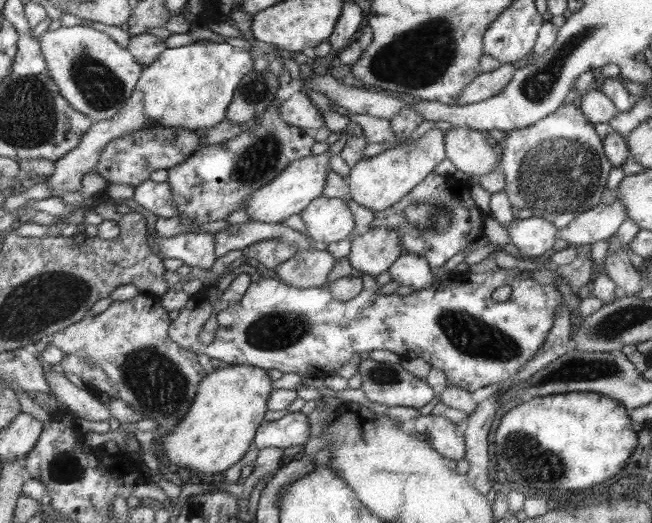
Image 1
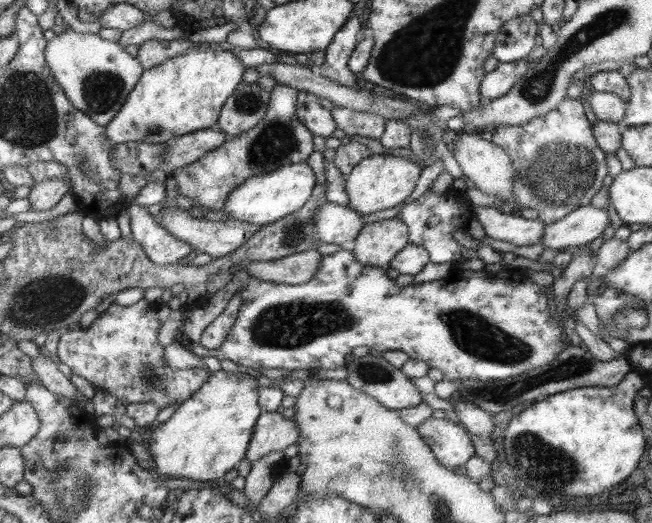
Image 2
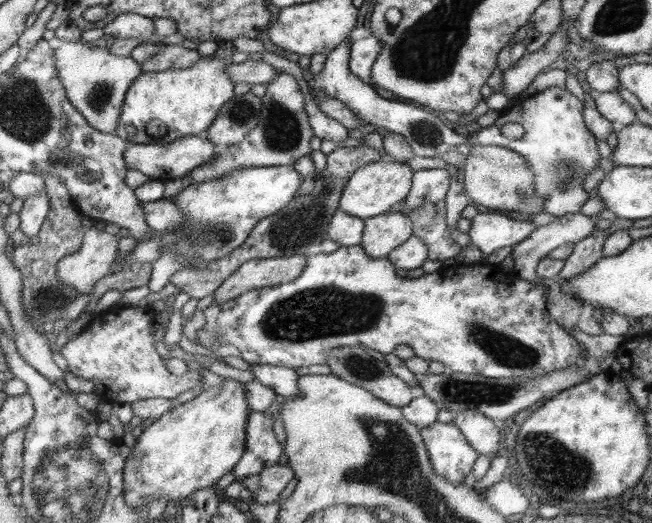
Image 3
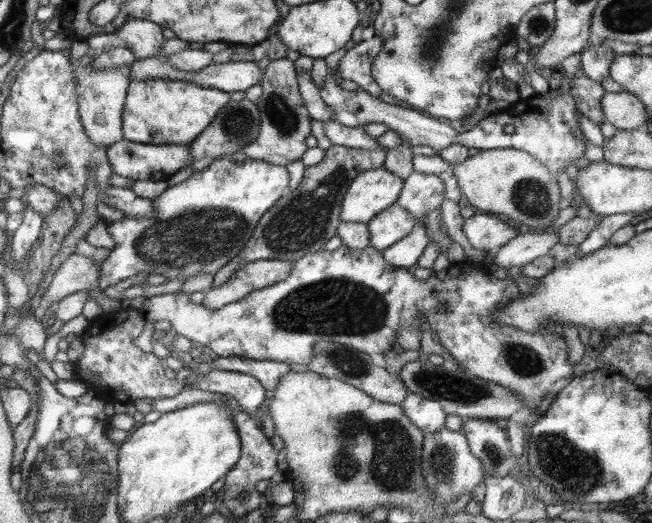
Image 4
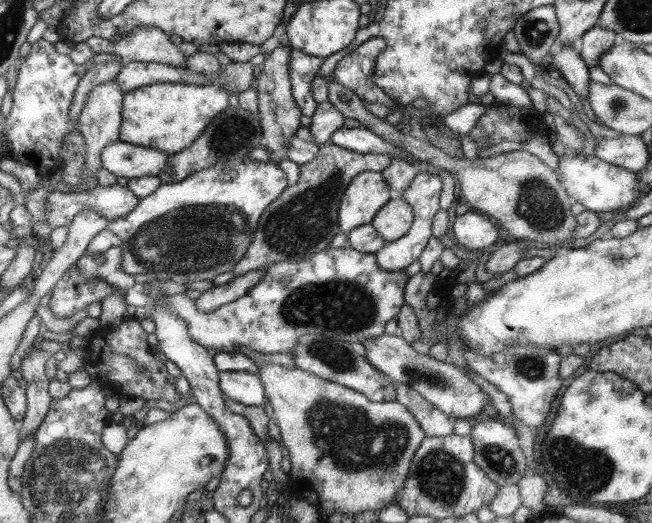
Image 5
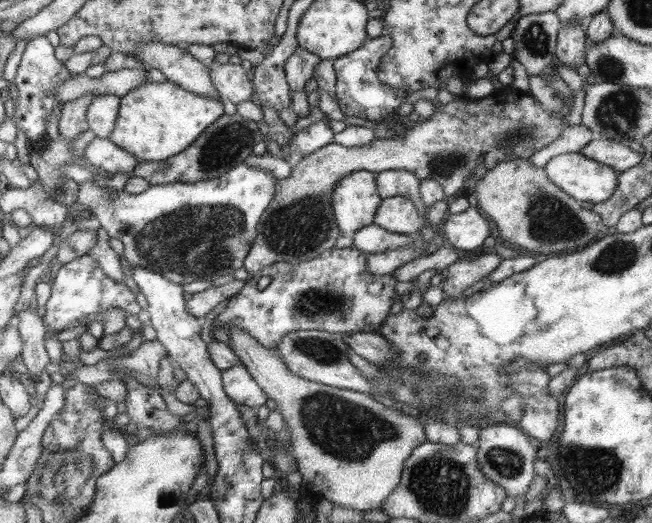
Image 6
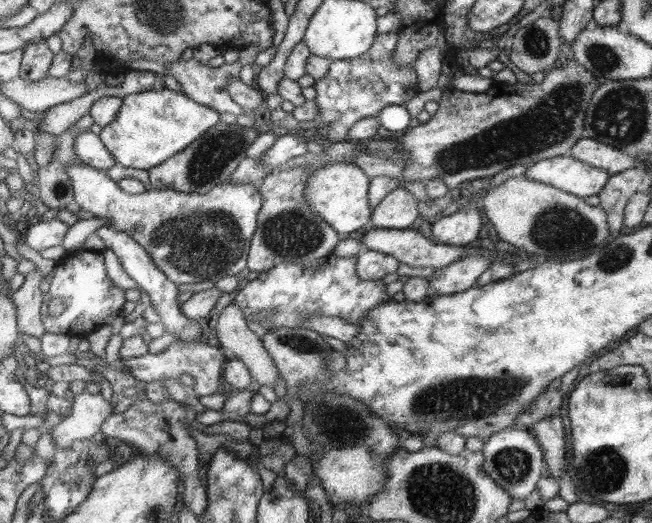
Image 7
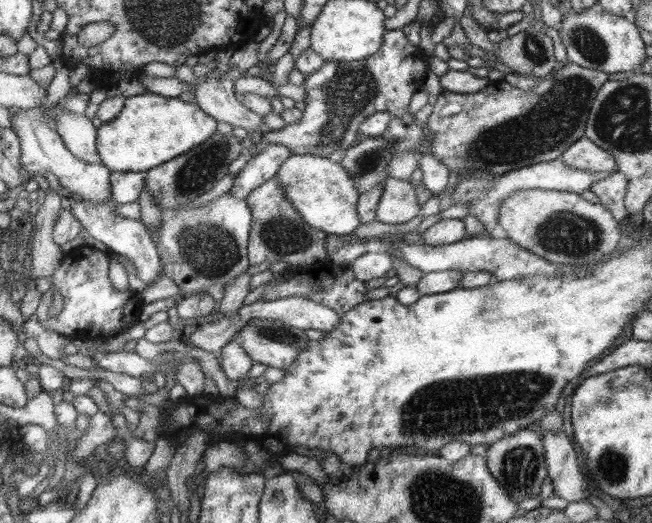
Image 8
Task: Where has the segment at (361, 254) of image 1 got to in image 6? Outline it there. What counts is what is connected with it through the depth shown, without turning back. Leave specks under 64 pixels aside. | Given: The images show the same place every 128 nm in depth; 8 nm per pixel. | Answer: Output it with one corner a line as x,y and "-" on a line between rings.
405,197
384,199
373,224
395,234
414,235
425,225
419,209

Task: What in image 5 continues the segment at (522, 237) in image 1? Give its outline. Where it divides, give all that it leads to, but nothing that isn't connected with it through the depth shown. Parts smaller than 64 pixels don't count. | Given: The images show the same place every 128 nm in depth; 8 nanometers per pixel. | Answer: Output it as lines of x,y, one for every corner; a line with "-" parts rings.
469,210
464,216
457,216
452,231
459,244
470,251
480,252
480,248
490,247
500,236
498,228
484,214
472,214

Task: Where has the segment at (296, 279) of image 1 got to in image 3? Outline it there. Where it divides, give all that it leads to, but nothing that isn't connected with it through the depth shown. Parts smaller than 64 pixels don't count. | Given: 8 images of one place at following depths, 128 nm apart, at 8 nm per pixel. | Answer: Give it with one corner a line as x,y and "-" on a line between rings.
307,255
255,259
240,266
215,290
214,303
224,303
252,289
294,282
307,269

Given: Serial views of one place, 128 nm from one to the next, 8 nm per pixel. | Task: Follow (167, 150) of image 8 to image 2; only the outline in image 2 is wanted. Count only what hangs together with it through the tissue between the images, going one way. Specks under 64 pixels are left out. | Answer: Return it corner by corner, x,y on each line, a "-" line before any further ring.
210,44
200,47
194,45
190,49
174,55
168,61
164,61
161,65
150,69
145,68
142,80
131,90
130,96
124,101
122,108
116,113
111,124
104,127
108,139
115,144
130,141
148,142
150,139
166,143
178,135
215,127
223,106
243,81
242,76
246,70
246,66
232,51
223,50
219,45

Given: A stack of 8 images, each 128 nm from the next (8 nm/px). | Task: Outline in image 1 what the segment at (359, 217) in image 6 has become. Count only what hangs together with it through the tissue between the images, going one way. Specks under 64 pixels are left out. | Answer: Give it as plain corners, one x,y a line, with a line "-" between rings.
442,129
428,130
419,139
409,144
402,143
373,157
363,157
348,174
351,198
359,205
373,212
390,209
406,197
416,186
433,172
434,168
446,158

